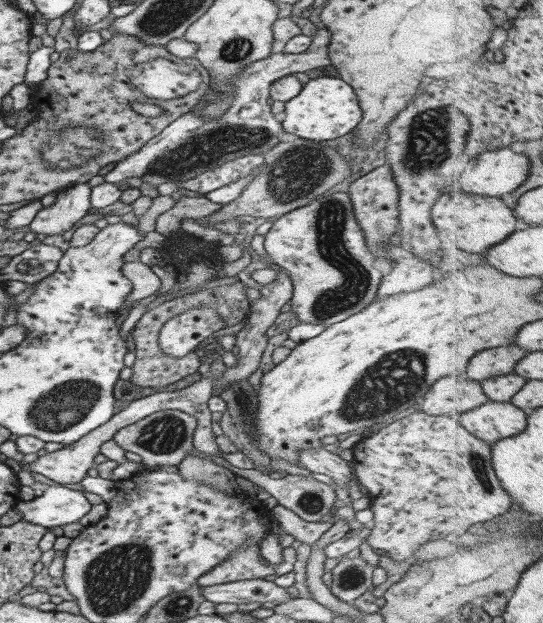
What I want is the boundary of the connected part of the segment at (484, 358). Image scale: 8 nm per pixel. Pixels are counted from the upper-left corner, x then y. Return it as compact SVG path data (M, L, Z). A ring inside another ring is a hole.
M516 343L508 347L496 347L480 351L472 360L466 377L470 380L482 380L508 375L515 371L516 365L526 358L526 351Z

